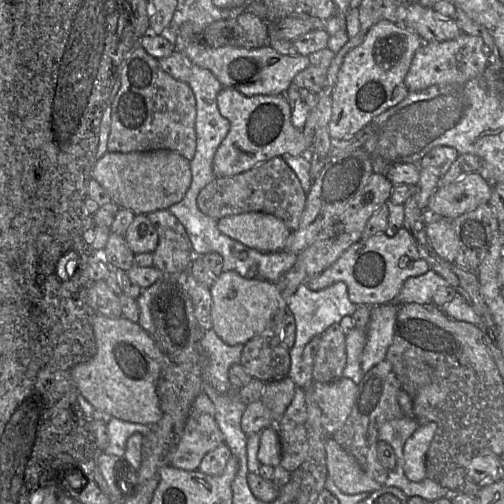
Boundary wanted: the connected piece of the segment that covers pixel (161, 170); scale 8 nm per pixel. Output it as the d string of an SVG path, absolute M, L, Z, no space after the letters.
M155 150L146 152L107 152L98 159L91 171L91 178L96 180L108 193L113 203L119 208L132 211L135 215L148 214L153 211L168 209L180 202L191 184L190 161L172 150Z

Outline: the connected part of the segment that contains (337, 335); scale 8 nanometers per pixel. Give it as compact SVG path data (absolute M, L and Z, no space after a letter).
M338 323L319 335L319 345L312 365L314 382L328 383L343 377L346 365L345 334Z

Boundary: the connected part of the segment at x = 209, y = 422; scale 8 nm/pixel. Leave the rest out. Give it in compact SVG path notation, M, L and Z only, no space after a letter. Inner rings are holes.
M200 392L192 402L170 465L187 471L197 470L203 457L222 443L214 404L206 393Z

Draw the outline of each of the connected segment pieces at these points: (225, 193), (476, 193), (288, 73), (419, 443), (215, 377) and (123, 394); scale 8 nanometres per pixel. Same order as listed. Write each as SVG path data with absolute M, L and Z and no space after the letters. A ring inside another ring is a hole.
M280 156L236 175L216 177L197 196L199 210L216 220L247 212L263 212L281 219L291 231L298 227L305 203L306 193L298 177Z
M472 172L451 184L437 188L429 199L427 209L452 220L482 204L488 204L491 192L492 184L479 172Z
M201 42L201 44L190 44L183 54L192 64L210 70L223 87L235 89L245 96L286 95L295 75L309 65L307 56L282 55L269 44L257 48L244 48L210 47Z
M429 422L419 427L407 439L404 445L404 474L413 482L427 477L426 454L436 431L436 424Z
M212 328L205 330L199 343L207 357L204 380L220 393L231 391L229 368L233 364L240 364L243 345L226 344Z
M94 313L91 321L96 353L71 370L78 392L95 410L113 418L143 425L155 424L162 417L157 382L163 368L163 357L154 338L138 323L124 317L109 318Z

